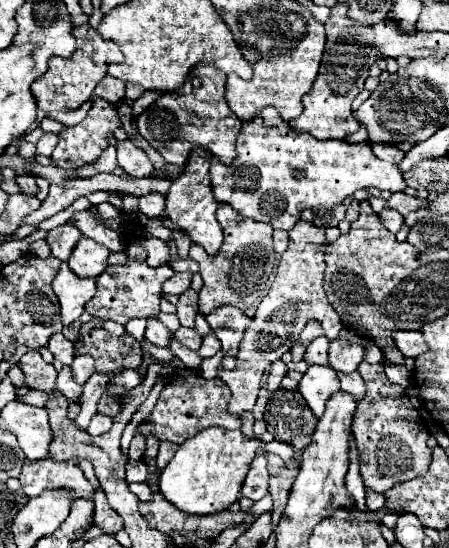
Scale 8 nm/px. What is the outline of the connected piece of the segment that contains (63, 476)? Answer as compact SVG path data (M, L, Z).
M40 459L40 461L26 461L20 473L22 489L28 497L40 495L44 489L54 487L70 487L76 491L76 497L94 497L92 485L84 479L82 469L70 461L56 461L56 459Z

